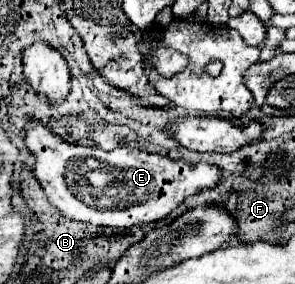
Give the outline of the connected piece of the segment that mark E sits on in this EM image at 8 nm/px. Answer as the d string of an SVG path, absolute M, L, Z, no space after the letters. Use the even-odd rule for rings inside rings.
M30 119L26 123L26 147L36 157L34 163L34 177L40 181L42 189L46 191L48 201L60 209L60 213L68 219L92 223L92 225L104 225L104 227L134 227L134 225L148 225L166 219L182 201L188 197L214 189L222 181L222 173L216 165L198 161L172 161L170 157L152 155L140 149L132 147L118 147L114 151L102 151L86 145L72 145L62 141L58 135L52 133L52 129L42 127L38 121Z

